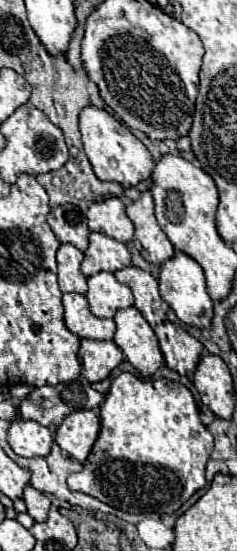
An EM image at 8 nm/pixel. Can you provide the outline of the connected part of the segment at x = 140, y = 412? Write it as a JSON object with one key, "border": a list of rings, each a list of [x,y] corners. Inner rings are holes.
{"border":[[[121,372],[111,384],[99,416],[99,438],[85,460],[83,470],[67,478],[69,490],[89,494],[109,506],[133,514],[173,514],[205,486],[205,464],[213,452],[213,434],[203,426],[195,398],[185,384],[165,378],[137,378],[131,372]]]}

